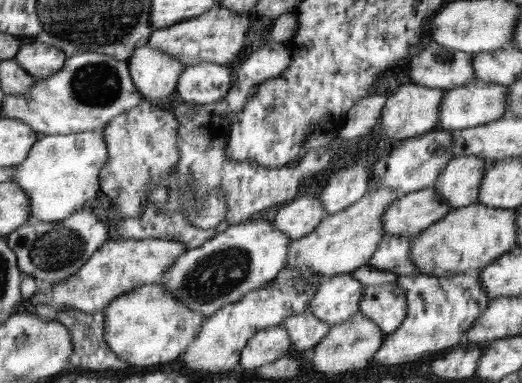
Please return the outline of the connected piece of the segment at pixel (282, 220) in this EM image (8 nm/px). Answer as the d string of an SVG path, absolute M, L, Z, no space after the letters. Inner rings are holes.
M295 198L278 210L272 225L291 240L300 240L312 234L327 214L318 198Z

